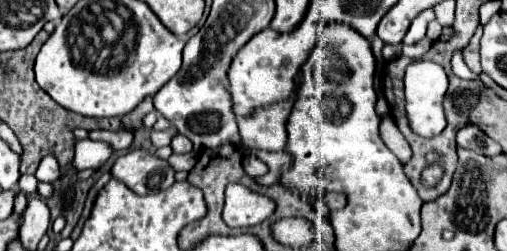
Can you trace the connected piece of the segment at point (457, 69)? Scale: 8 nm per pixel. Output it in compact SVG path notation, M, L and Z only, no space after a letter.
M457 51L455 55L453 55L453 59L451 59L451 63L453 63L453 73L457 75L457 77L461 77L461 79L469 79L469 81L473 81L473 79L479 79L479 75L475 75L465 63L463 63L463 57L461 57L461 51Z

